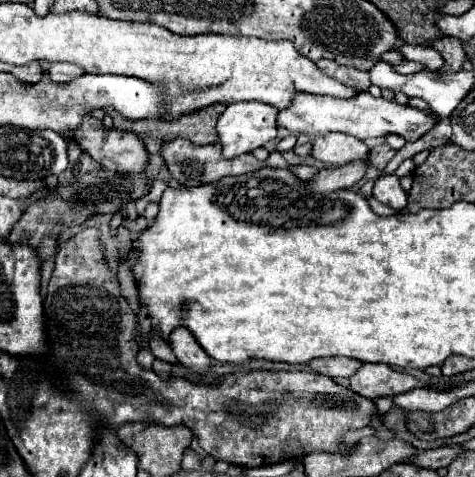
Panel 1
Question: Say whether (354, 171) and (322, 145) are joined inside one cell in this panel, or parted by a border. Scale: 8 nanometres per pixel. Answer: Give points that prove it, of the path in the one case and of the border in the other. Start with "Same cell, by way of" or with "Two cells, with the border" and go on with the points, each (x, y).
Two cells, with the border (326, 167), (337, 167), (342, 166), (344, 163), (349, 163), (360, 159), (368, 159)

